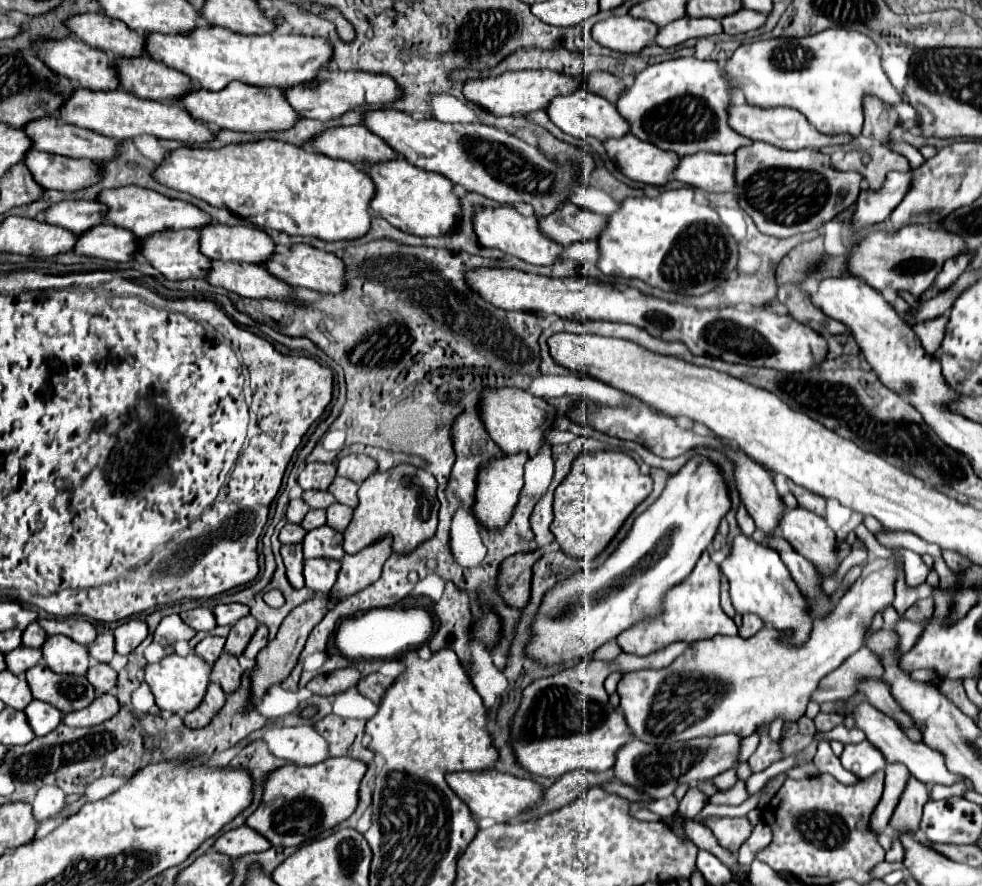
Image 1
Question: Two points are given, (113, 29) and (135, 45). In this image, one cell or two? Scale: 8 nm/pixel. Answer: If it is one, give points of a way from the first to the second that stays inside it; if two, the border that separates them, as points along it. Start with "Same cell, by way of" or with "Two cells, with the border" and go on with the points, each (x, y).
Same cell, by way of (125, 33)

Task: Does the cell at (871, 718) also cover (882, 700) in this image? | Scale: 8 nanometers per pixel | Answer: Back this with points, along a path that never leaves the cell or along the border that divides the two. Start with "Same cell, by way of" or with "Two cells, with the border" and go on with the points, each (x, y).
Two cells, with the border (867, 701), (876, 710), (880, 710), (886, 716), (893, 718), (910, 740), (914, 742), (922, 741)

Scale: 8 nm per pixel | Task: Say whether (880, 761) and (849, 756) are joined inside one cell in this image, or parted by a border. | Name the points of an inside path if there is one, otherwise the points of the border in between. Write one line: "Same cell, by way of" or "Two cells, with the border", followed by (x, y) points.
Same cell, by way of (864, 760)

